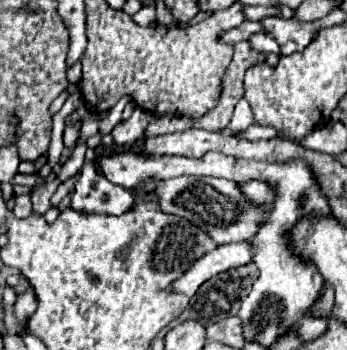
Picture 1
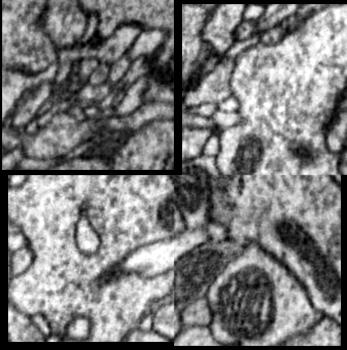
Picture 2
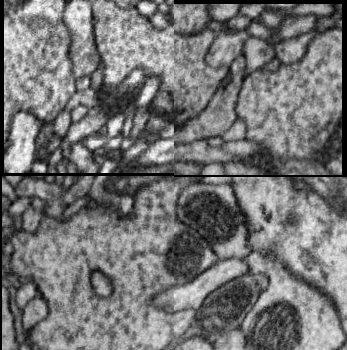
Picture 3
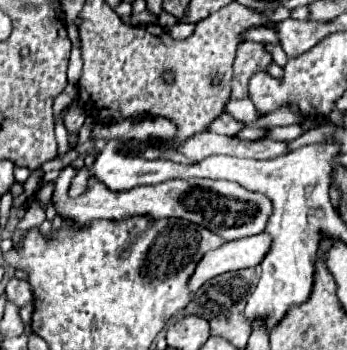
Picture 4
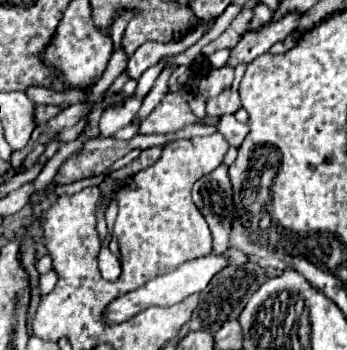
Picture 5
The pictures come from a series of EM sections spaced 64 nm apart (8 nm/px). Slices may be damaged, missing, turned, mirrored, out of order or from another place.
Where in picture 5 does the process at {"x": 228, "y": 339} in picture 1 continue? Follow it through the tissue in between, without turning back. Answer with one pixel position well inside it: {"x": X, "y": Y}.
{"x": 229, "y": 335}

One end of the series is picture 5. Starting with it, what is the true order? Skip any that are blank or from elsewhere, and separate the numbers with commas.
5, 2, 3, 1, 4

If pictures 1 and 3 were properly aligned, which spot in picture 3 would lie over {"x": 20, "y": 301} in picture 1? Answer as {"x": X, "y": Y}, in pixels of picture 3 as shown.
{"x": 30, "y": 314}

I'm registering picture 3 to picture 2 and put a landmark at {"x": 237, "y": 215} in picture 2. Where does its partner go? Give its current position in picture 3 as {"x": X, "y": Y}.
{"x": 262, "y": 247}

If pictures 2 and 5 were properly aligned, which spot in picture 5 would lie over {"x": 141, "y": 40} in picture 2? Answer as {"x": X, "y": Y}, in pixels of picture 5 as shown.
{"x": 162, "y": 64}

